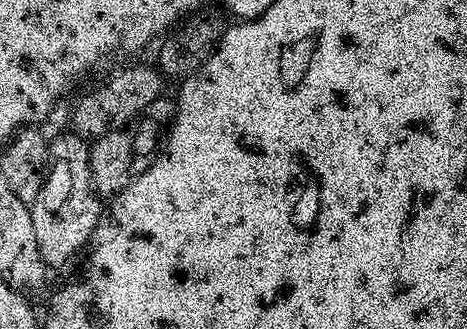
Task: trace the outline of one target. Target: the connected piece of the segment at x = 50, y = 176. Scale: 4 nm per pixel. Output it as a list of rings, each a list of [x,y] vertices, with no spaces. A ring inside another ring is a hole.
[[[66,134],[50,140],[47,148],[47,166],[43,188],[39,196],[29,204],[33,217],[33,233],[37,237],[39,252],[43,262],[51,269],[65,266],[79,250],[80,254],[90,244],[91,234],[95,232],[100,219],[105,214],[104,204],[99,204],[101,202],[100,196],[94,185],[91,184],[91,148],[88,140],[84,139],[82,135]]]

